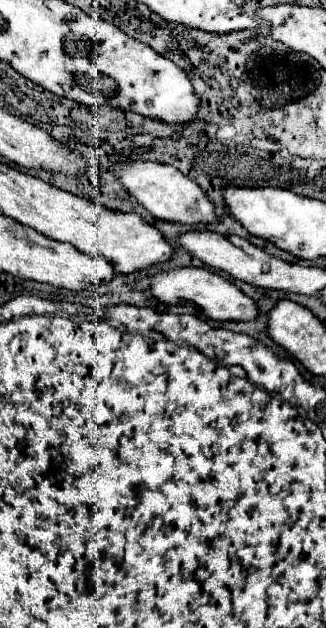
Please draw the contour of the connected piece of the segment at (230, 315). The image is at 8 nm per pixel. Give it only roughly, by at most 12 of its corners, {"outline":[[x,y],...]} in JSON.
{"outline":[[206,268],[152,276],[164,304],[194,304],[212,320],[252,320],[254,302]]}

